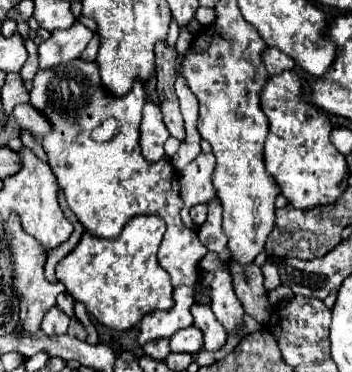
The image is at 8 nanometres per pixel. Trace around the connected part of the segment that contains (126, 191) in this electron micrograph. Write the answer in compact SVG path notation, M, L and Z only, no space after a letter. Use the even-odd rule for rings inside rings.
M80 57L58 69L38 69L30 89L30 105L46 113L46 119L54 125L52 133L42 137L42 147L58 185L64 189L68 207L78 221L90 233L114 239L134 215L162 215L166 221L166 233L157 254L160 267L170 275L174 287L194 287L198 265L208 251L200 243L196 231L188 229L180 219L184 203L178 195L178 173L170 159L162 157L162 161L150 163L138 149L144 103L146 93L142 85L134 85L126 97L106 97L98 65ZM108 117L114 117L118 123L116 135L106 143L92 141L92 129Z

